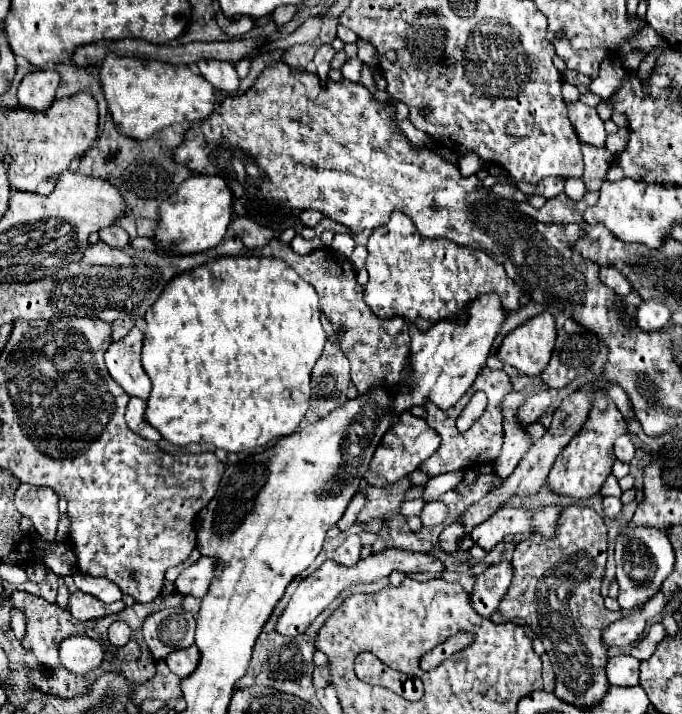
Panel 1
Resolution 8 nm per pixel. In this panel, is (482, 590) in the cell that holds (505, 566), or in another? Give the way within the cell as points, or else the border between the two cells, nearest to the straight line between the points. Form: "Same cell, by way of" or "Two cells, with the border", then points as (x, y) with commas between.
Same cell, by way of (492, 596)

